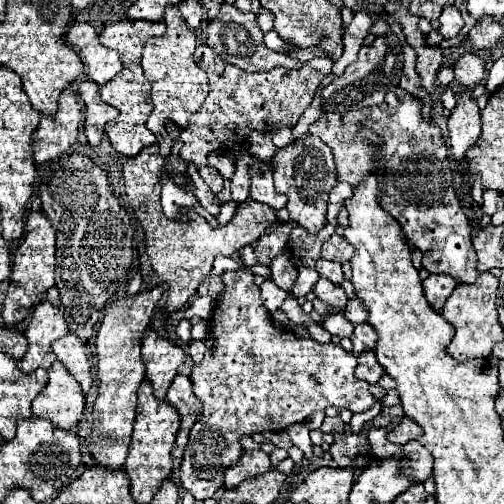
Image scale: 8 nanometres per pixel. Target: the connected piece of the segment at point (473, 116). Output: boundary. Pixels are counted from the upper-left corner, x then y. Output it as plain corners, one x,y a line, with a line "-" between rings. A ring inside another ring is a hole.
469,90
459,92
457,106
449,116
449,144
455,162
465,158
465,152
477,142
481,134
481,112
475,98
469,96

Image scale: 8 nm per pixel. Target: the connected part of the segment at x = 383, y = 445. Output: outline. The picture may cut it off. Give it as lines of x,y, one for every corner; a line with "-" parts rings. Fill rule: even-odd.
371,422
367,424
367,440
377,458
389,458
389,456
399,458
399,454
401,454
401,446
395,446
387,440
387,430
375,428
375,426
371,426

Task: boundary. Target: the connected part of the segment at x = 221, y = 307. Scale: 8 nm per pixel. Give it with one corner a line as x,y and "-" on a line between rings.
249,270
223,272
221,278
225,290
217,300
209,322
213,348
205,352
199,364
193,364
189,374
195,396
199,396
203,402
203,410
191,428
183,462
179,466
181,486
197,500
211,498
223,486
223,472
243,454
243,436
251,436
255,432
287,430
295,422
305,422
315,410
325,410
329,406
347,408
351,412
365,412
377,402
369,392
369,384
355,378
357,356
353,352
347,352
333,342
319,344
311,338
297,338
291,330
273,326
269,310
263,306
261,290
253,282
253,274

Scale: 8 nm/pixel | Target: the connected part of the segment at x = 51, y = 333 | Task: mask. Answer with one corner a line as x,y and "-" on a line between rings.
49,302
37,304
31,322
25,330
29,350
19,362
19,370
23,370
25,374
31,374
31,370
37,368
49,370
51,364
55,362
55,354
51,352
51,342
63,338
67,332
69,330
61,308
55,308

